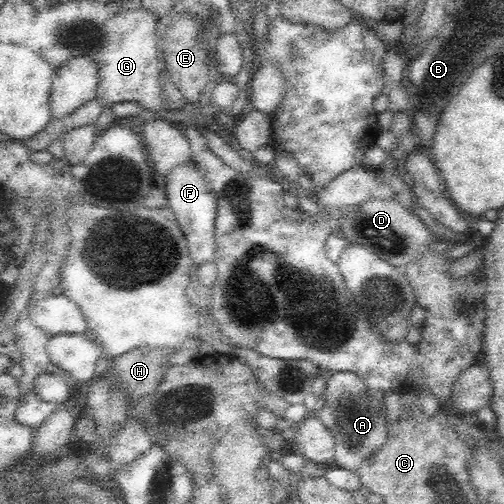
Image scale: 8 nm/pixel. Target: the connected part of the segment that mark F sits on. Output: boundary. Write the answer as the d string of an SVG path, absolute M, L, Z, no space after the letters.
M186 160L182 164L178 164L176 168L172 168L166 174L166 194L167 205L174 211L174 216L180 225L181 231L184 233L187 240L187 249L189 255L195 266L206 264L206 262L214 262L214 255L216 254L216 241L215 241L215 218L217 217L217 196L210 190L210 182L204 176L201 170L198 170L197 165L192 160Z

